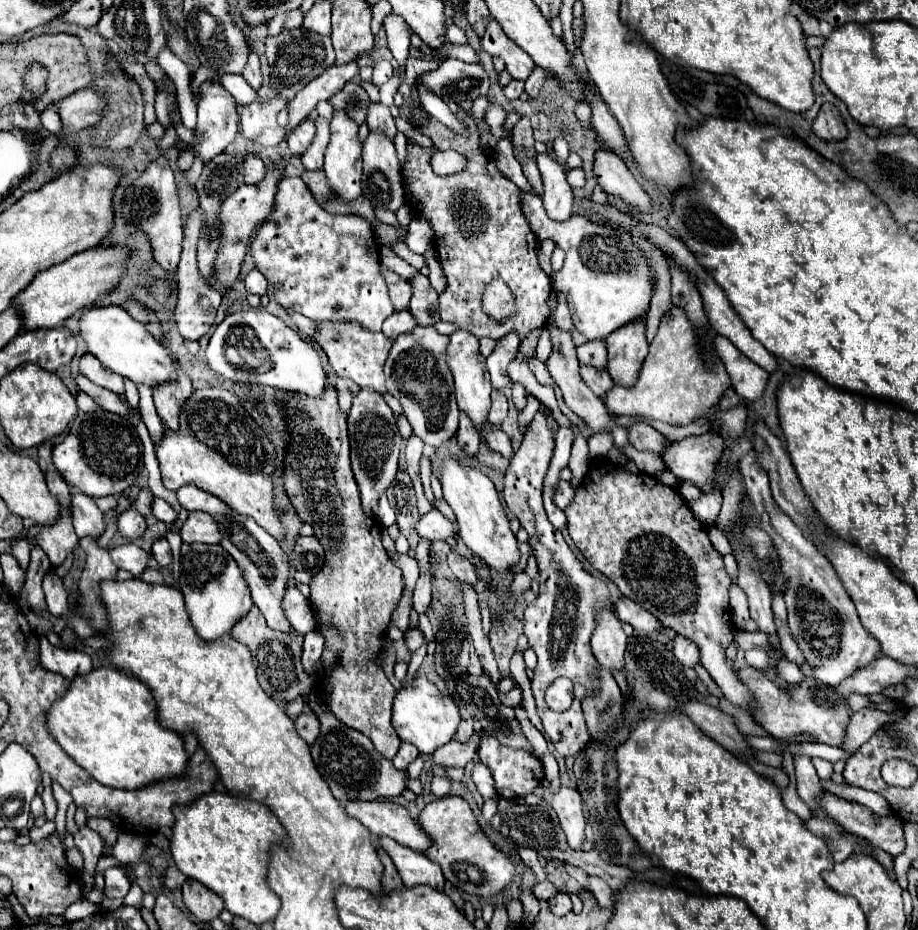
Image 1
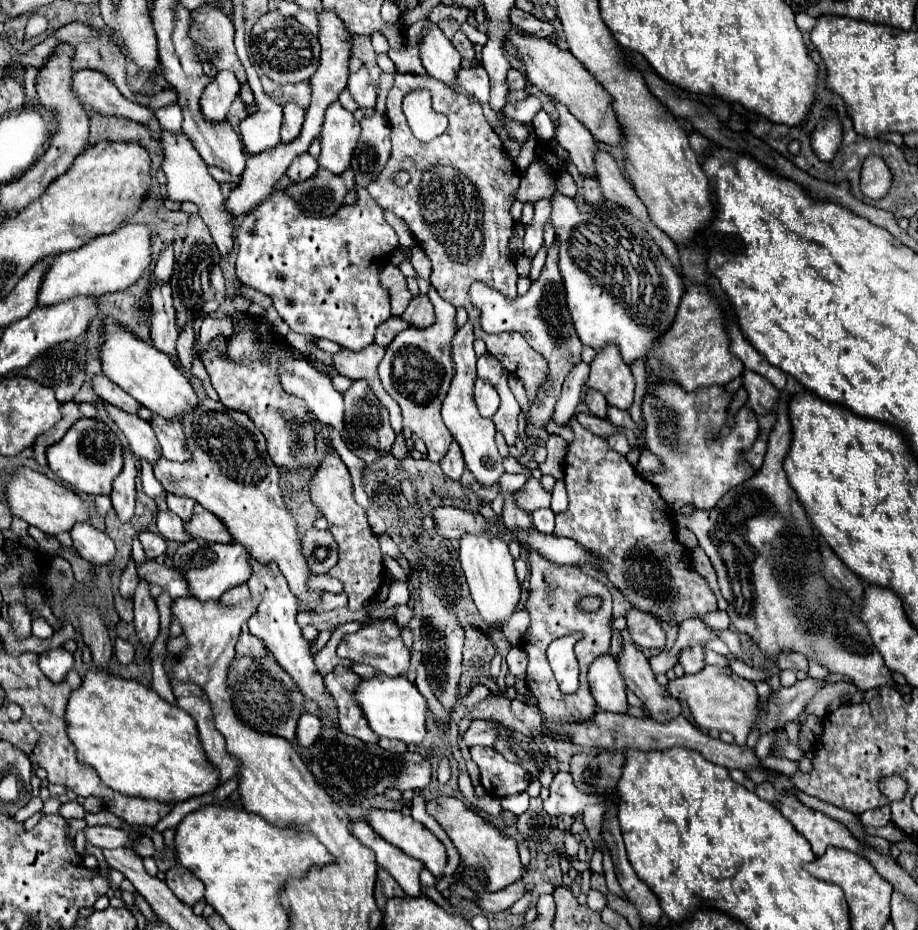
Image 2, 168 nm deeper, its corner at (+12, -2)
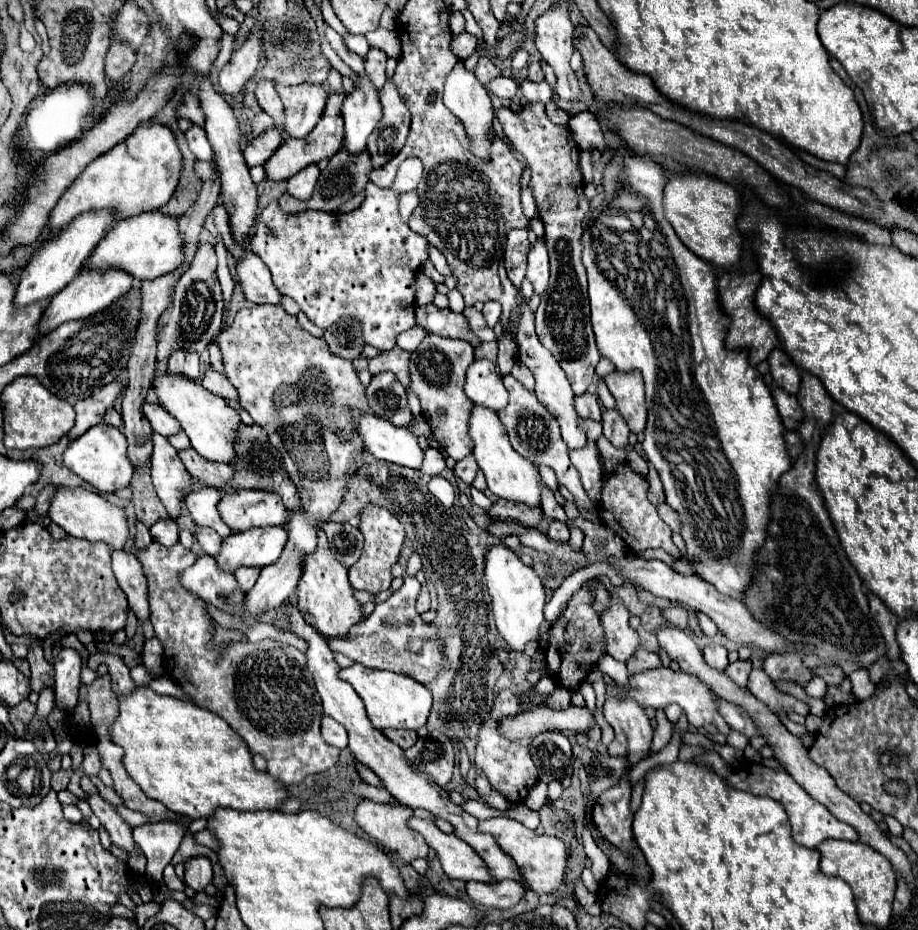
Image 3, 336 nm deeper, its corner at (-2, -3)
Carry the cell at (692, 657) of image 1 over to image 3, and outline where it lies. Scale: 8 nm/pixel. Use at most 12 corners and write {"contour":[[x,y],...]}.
{"contour":[[718,643],[704,647],[704,659],[710,667],[724,671],[728,651]]}

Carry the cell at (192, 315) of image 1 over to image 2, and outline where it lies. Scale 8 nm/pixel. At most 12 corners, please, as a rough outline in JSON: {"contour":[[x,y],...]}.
{"contour":[[194,320],[180,330],[178,358],[188,372],[192,366]]}

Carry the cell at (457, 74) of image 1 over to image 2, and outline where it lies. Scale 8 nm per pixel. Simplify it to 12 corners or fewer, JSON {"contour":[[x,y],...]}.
{"contour":[[482,66],[462,68],[456,88],[462,94],[488,102],[490,80]]}

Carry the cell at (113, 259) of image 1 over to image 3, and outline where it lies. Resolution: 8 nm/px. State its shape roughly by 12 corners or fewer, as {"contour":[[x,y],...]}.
{"contour":[[178,219],[118,221],[84,267],[156,279],[184,265]]}

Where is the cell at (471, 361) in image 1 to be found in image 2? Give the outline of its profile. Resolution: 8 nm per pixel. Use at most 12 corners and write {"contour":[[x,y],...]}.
{"contour":[[472,324],[452,338],[442,418],[480,484],[504,474],[494,422],[476,408]]}

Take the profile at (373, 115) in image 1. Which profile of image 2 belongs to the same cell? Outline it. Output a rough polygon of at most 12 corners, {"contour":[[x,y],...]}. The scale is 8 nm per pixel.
{"contour":[[366,68],[350,74],[346,88],[358,108],[376,106]]}

